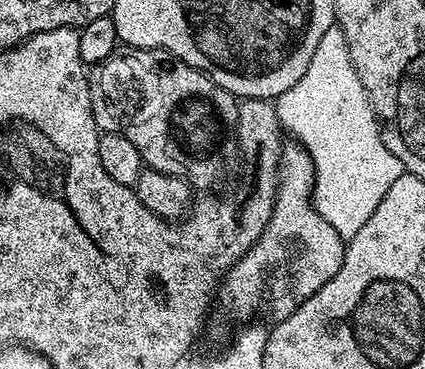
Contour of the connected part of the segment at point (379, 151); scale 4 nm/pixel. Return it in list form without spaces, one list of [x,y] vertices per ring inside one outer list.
[[[336,26],[324,30],[308,61],[308,70],[304,70],[304,78],[300,78],[292,90],[277,97],[276,111],[283,127],[288,129],[289,135],[290,132],[294,135],[291,137],[305,148],[314,163],[314,208],[343,238],[355,236],[360,226],[372,218],[372,210],[380,206],[384,194],[388,194],[388,186],[402,176],[404,169],[400,158],[384,146],[380,121],[364,90],[364,82],[360,82],[360,74],[356,74],[356,66],[352,66],[352,54],[348,54],[348,38],[344,38],[344,30]]]

